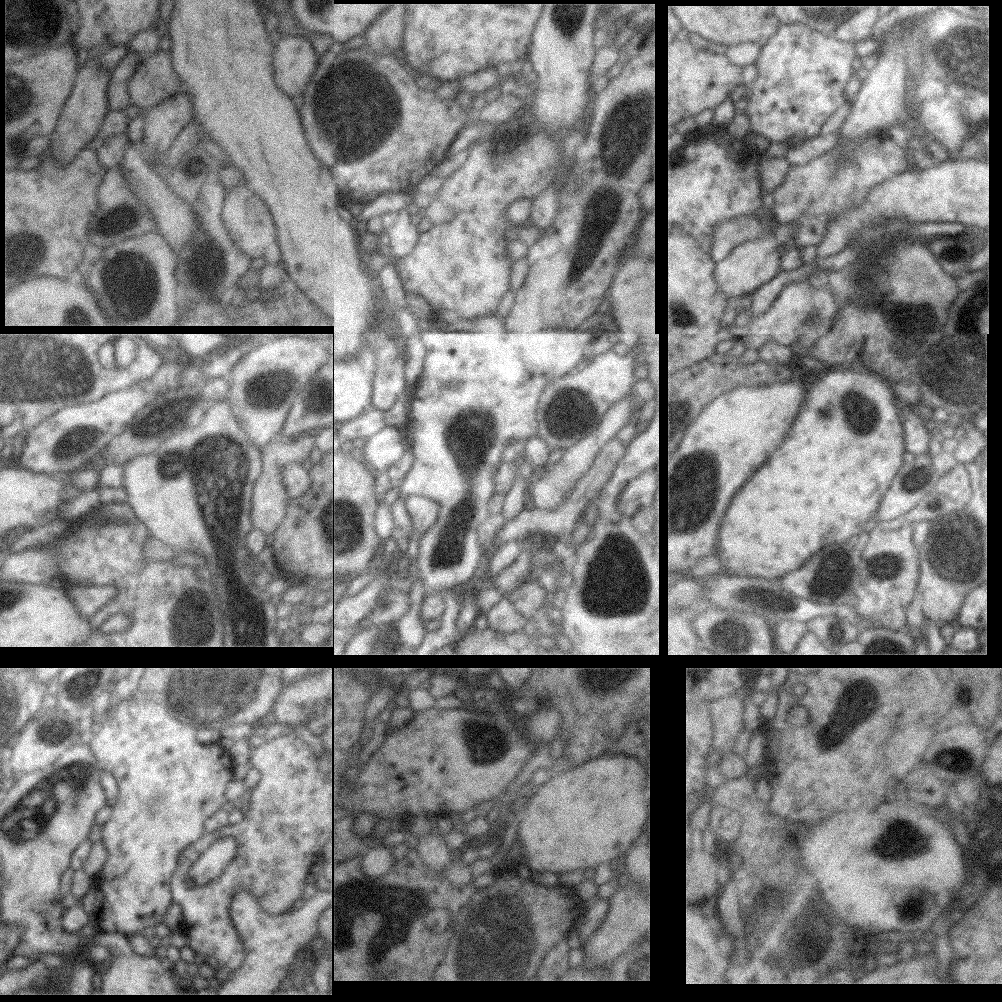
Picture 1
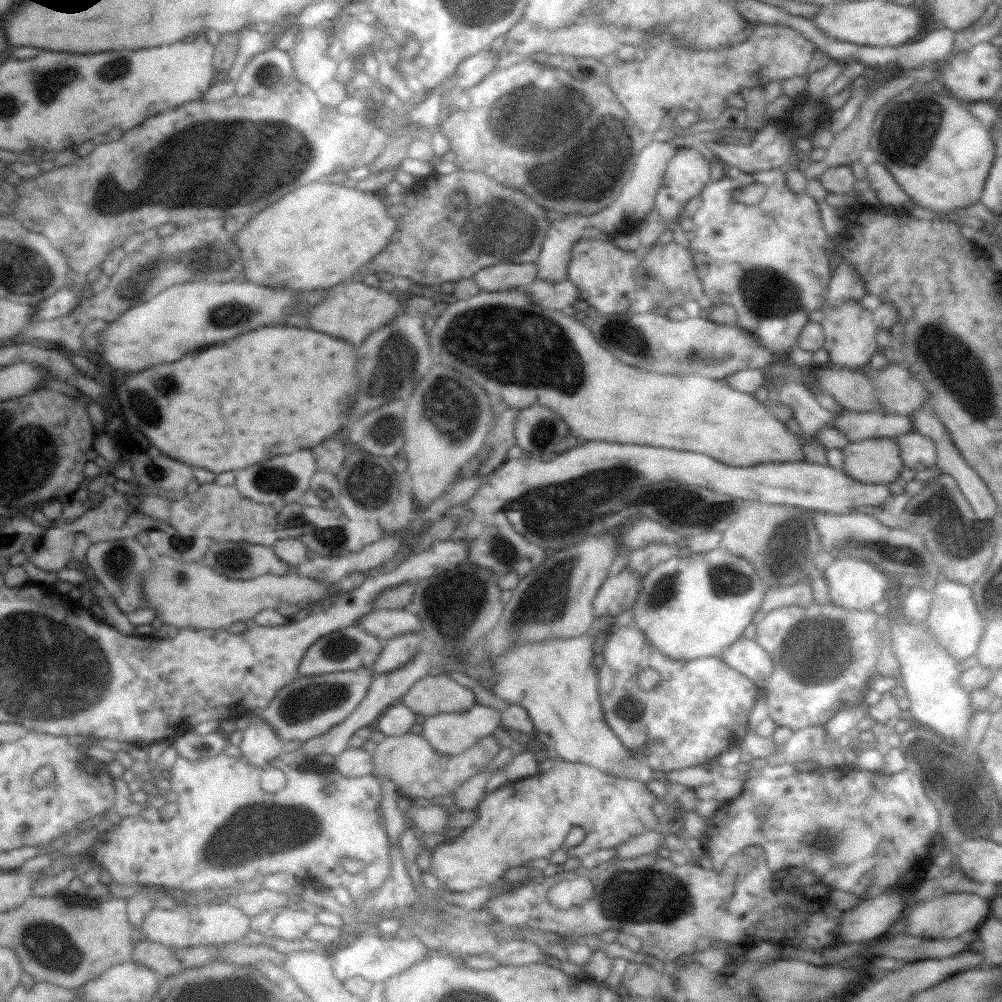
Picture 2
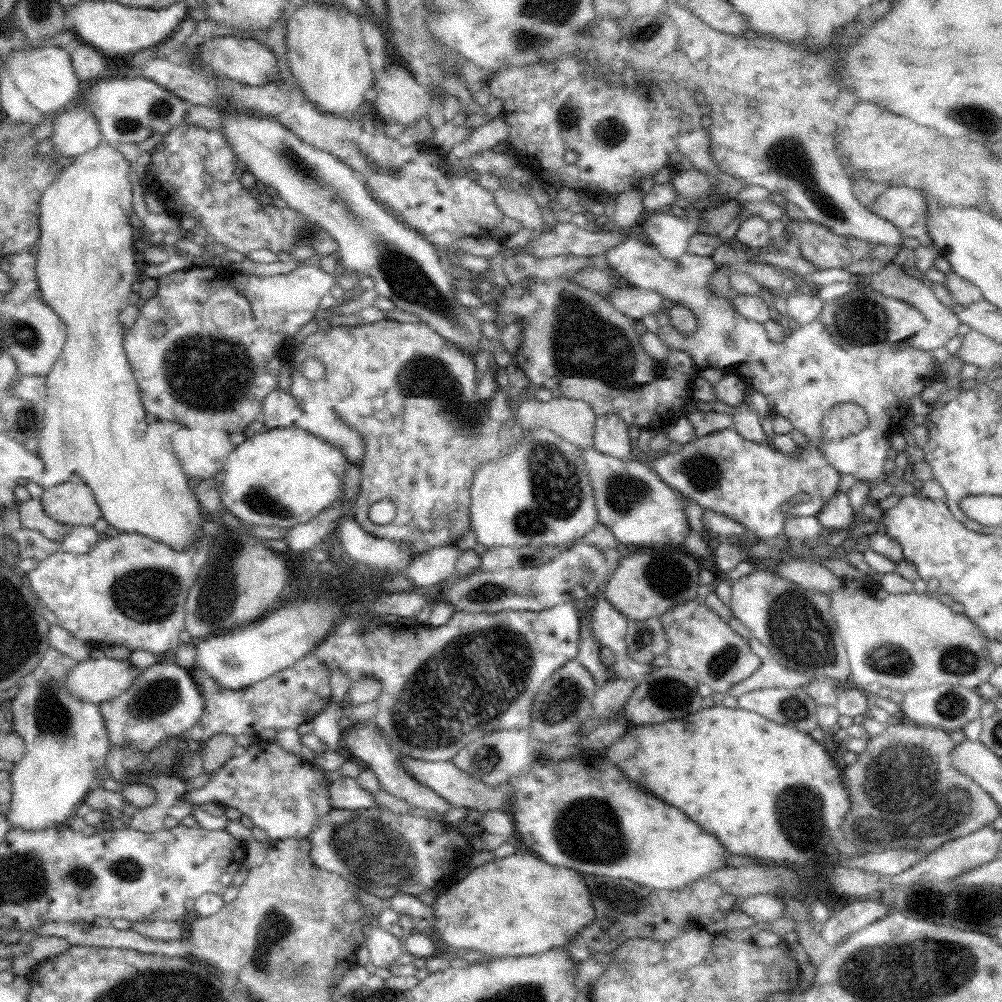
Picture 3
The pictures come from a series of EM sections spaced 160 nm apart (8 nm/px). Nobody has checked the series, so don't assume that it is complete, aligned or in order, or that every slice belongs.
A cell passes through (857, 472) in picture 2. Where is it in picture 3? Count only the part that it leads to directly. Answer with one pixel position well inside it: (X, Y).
(73, 502)

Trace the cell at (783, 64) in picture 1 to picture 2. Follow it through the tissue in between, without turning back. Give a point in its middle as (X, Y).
(606, 278)

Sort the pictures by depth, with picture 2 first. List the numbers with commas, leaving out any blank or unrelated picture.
2, 1, 3

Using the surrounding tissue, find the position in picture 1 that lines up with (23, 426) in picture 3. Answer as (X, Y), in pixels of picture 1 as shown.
(184, 168)

